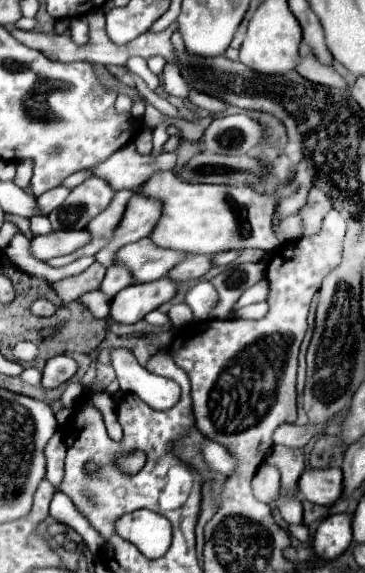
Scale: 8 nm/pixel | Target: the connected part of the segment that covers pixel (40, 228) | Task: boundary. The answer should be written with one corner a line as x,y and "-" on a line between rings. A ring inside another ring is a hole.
35,216
30,219
30,229
34,235
48,234
53,231
48,217

